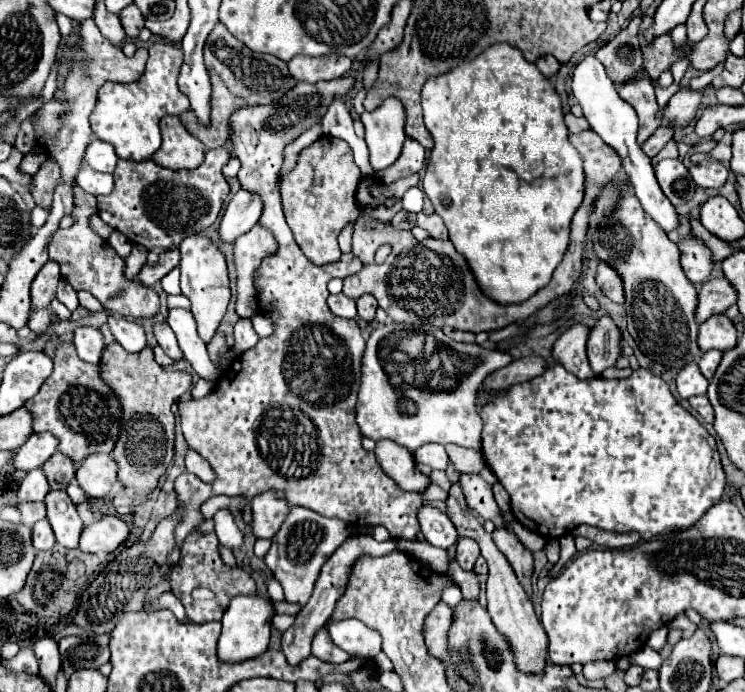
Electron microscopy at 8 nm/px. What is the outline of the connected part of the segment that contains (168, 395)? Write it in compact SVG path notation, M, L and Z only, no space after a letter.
M119 342L105 346L99 368L101 380L113 390L121 404L121 430L113 448L113 460L119 468L117 478L135 496L149 496L173 462L175 416L171 412L171 404L191 390L191 374L187 370L159 366L153 358L151 346L129 354Z

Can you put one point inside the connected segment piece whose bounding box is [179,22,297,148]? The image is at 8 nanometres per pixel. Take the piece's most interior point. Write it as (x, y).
(238, 79)

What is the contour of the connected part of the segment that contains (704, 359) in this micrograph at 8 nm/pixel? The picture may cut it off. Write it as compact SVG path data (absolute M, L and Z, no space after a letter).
M709 350L709 352L705 352L705 354L701 356L701 360L699 360L699 368L701 368L703 376L713 378L719 362L721 362L721 352L719 352L719 350Z

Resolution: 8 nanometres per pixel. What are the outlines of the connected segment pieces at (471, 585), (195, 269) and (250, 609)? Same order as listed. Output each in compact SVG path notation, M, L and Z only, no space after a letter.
M455 544L447 550L447 554L449 554L447 576L461 586L461 592L463 592L465 600L477 600L479 598L479 578L477 578L477 574L461 570L461 566L455 560Z
M189 236L179 244L181 250L181 290L191 300L191 312L197 320L199 336L209 342L225 314L225 308L229 304L231 292L229 292L229 278L227 278L227 266L223 252L209 242L205 236Z
M235 596L229 604L229 608L223 614L223 632L217 642L217 656L225 664L237 664L243 660L257 658L267 652L269 646L269 632L271 632L271 618L273 618L273 606L265 598L259 596Z

